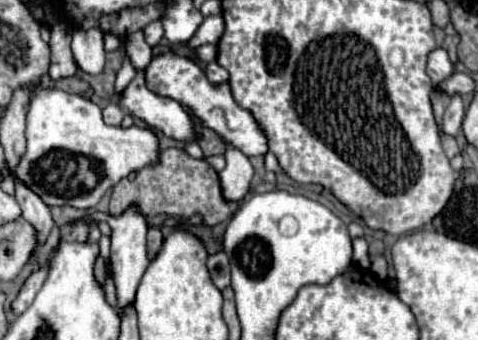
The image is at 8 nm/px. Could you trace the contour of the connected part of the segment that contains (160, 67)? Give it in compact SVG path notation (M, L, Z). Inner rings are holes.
M159 54L153 56L149 66L145 68L145 84L151 92L159 96L167 96L177 100L181 106L189 108L195 118L209 130L213 130L223 142L241 150L245 156L263 156L267 152L267 140L263 132L257 128L255 118L249 110L243 110L231 96L231 88L227 82L213 84L207 80L201 66L185 56L177 54Z

